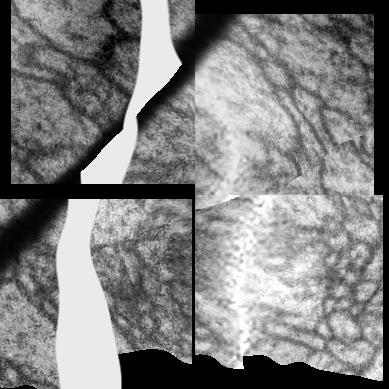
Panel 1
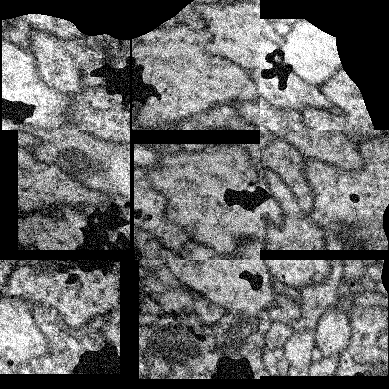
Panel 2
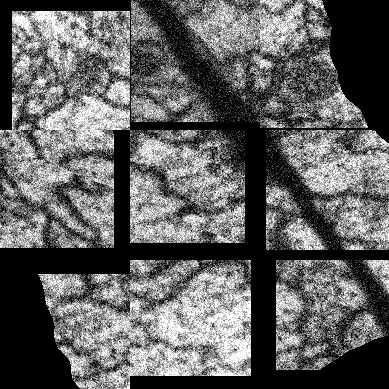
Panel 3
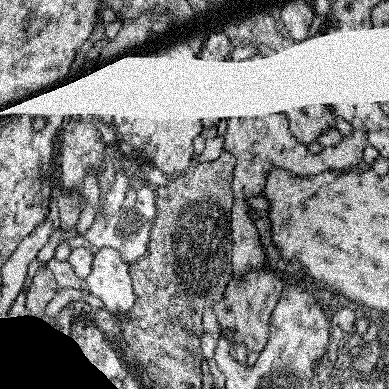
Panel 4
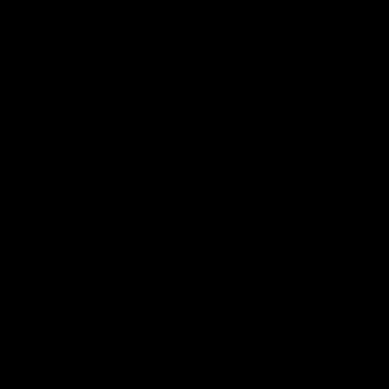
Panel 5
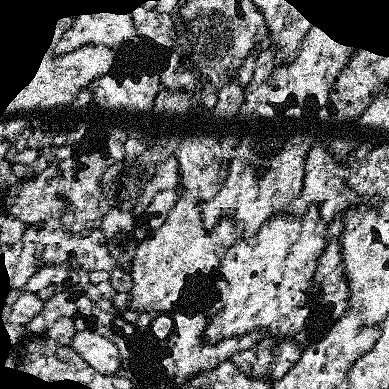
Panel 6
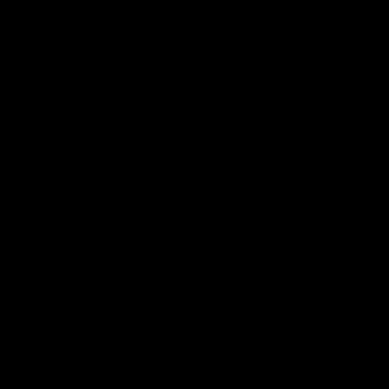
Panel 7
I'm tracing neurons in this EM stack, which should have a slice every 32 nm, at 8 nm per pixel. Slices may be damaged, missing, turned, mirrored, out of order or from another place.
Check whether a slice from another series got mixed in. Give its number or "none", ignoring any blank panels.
4

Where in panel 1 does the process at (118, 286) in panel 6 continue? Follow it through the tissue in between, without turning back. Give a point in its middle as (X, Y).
(336, 237)

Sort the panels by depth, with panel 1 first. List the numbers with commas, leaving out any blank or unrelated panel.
1, 2, 3, 6

